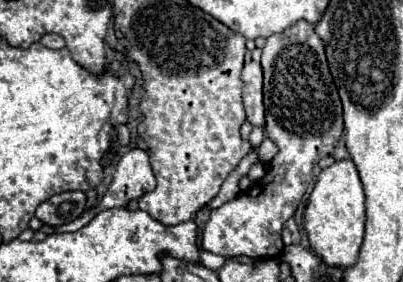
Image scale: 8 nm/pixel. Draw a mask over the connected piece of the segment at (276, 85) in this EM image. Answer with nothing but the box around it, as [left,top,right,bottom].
[201,20,343,260]

